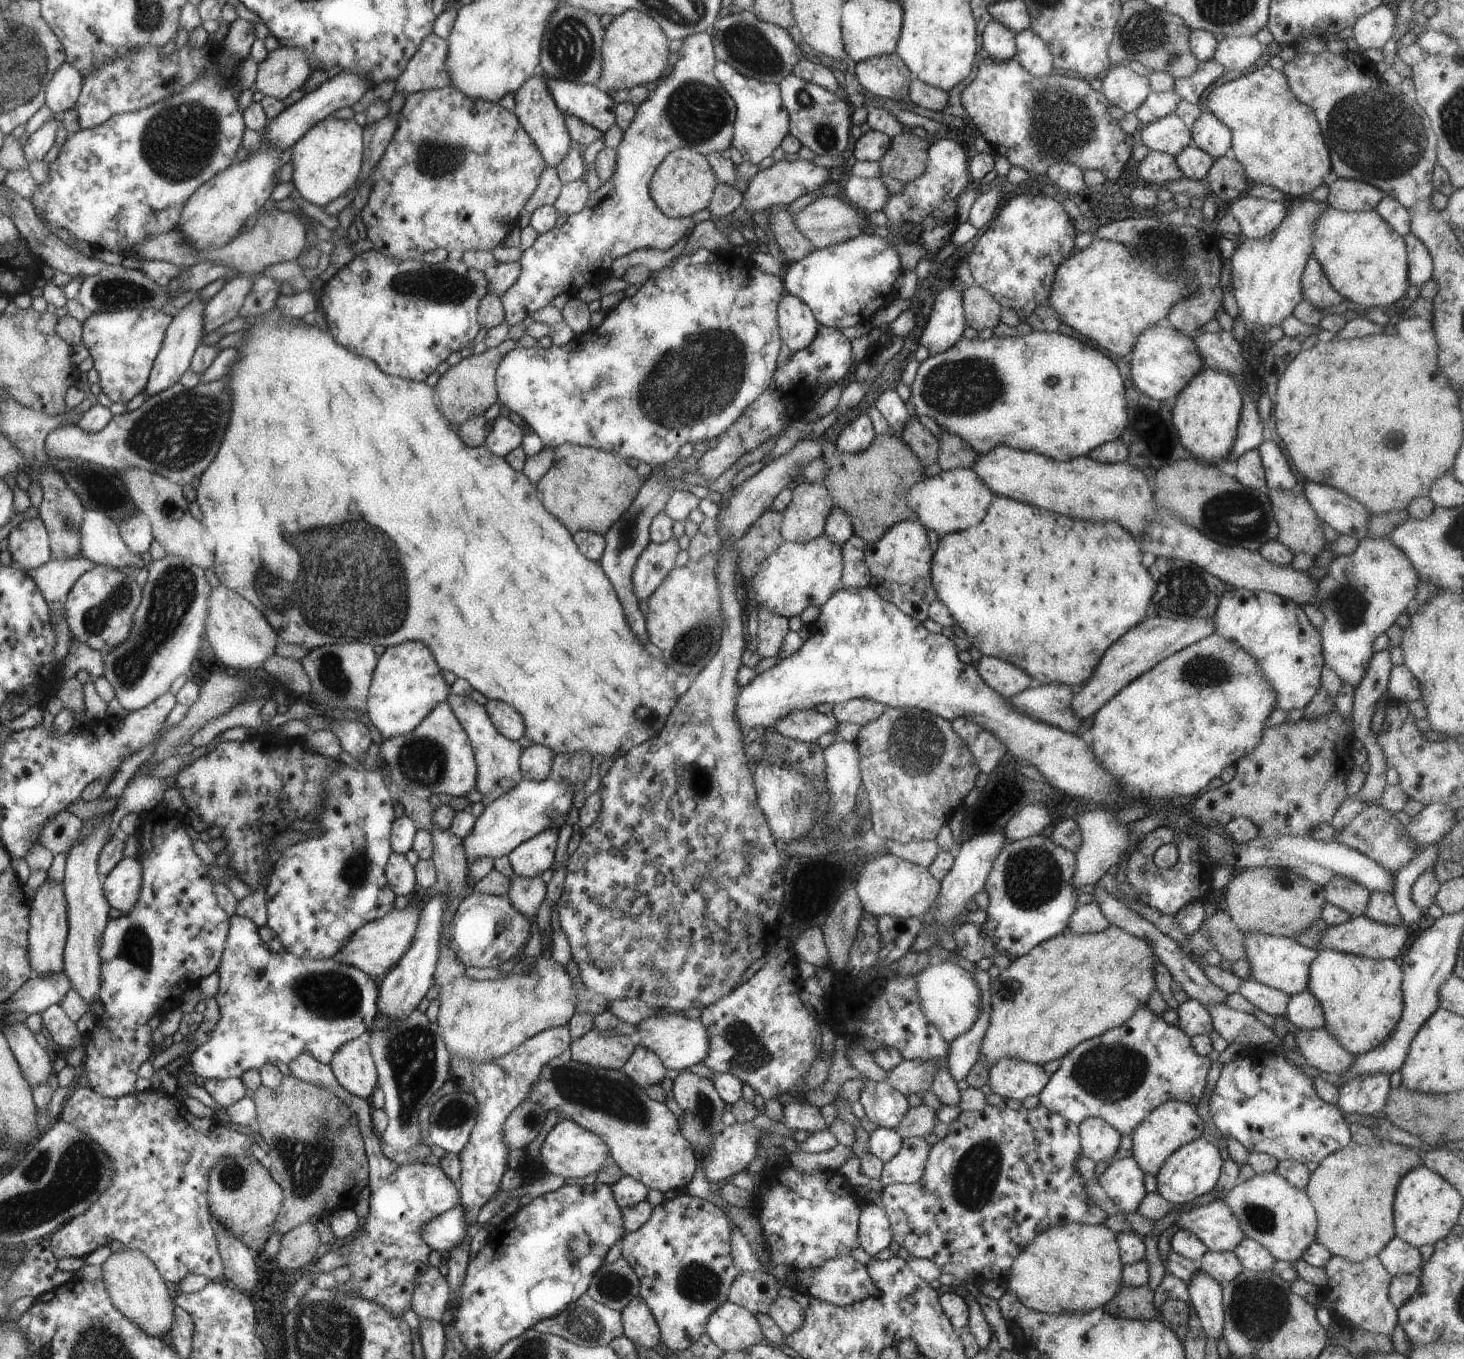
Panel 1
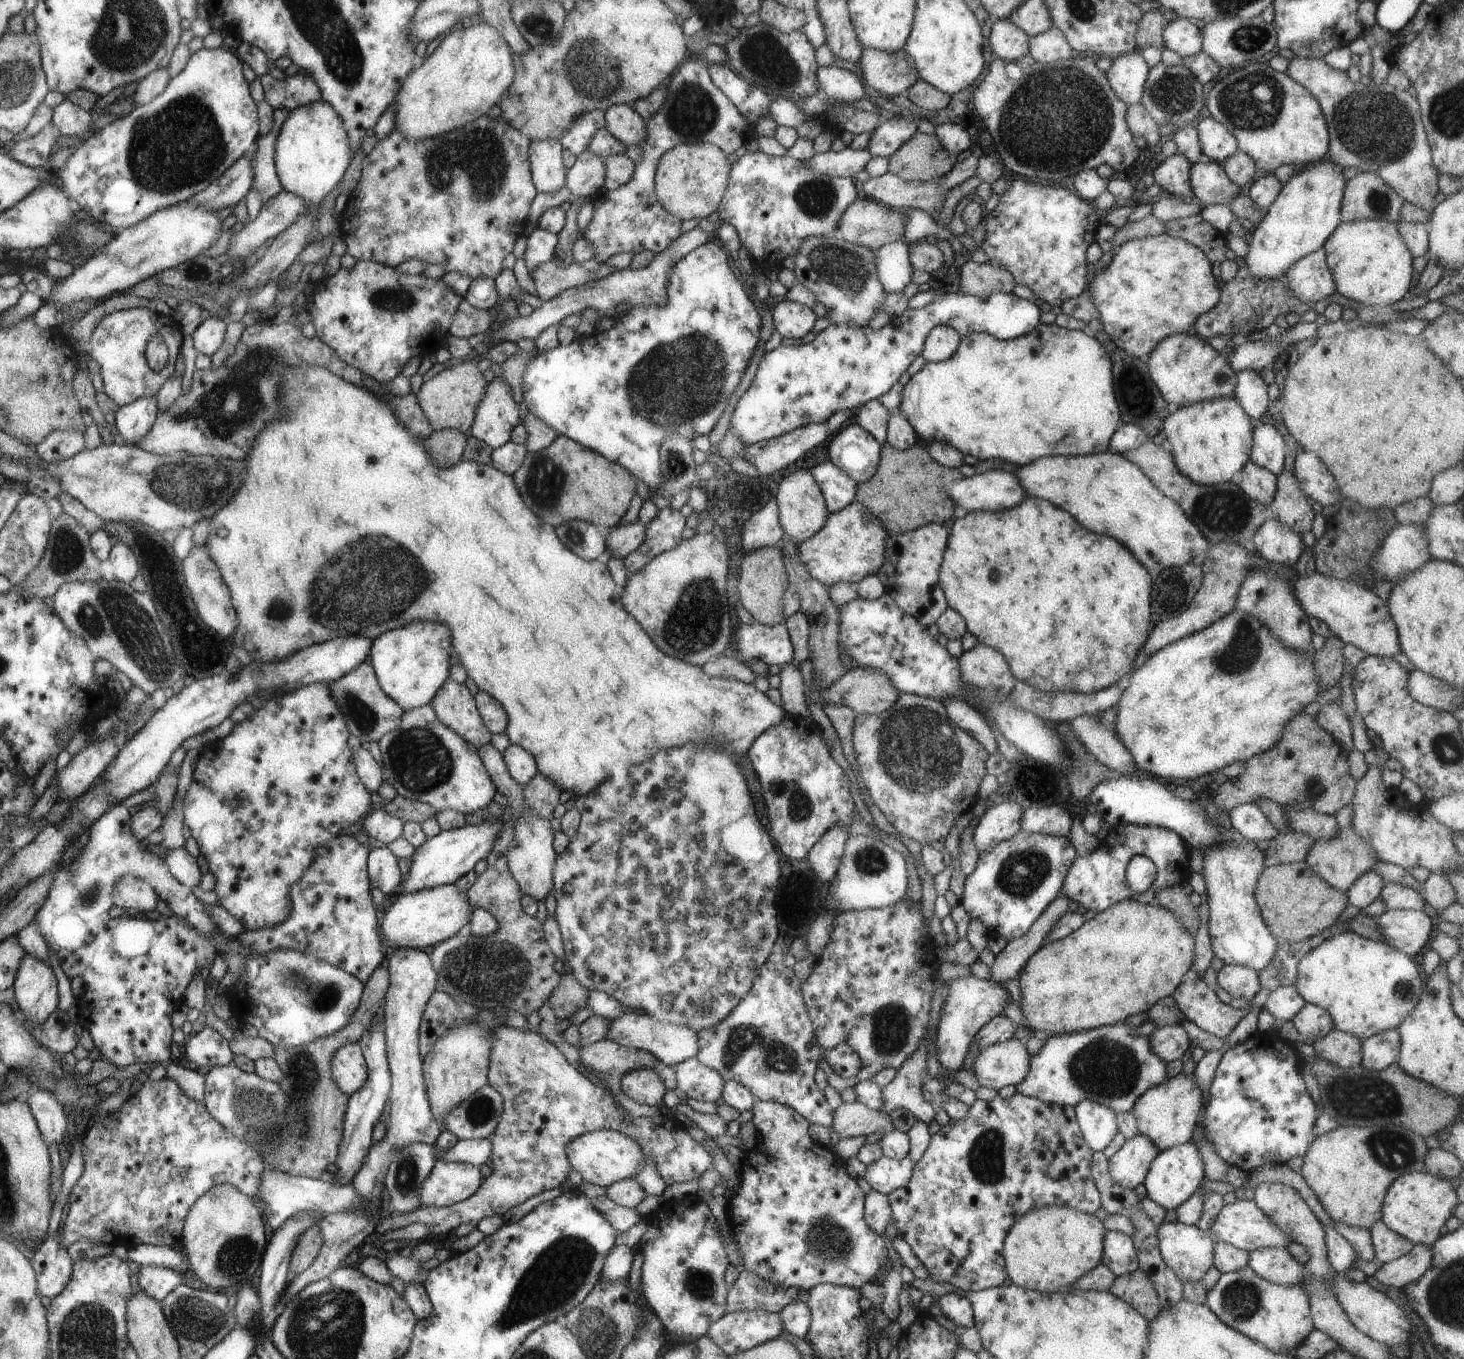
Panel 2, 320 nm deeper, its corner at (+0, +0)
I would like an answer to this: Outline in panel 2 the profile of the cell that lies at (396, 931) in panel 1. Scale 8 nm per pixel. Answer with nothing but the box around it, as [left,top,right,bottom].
[381,884,473,951]

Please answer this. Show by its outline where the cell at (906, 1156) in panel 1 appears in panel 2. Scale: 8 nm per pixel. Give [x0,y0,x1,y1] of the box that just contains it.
[864,1156,915,1195]

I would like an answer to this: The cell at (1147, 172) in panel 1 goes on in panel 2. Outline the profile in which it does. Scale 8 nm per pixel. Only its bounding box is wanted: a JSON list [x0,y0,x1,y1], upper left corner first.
[1154,153,1193,200]

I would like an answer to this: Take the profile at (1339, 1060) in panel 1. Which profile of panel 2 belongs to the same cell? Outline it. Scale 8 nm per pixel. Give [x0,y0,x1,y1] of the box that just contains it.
[1313,1029,1362,1068]

